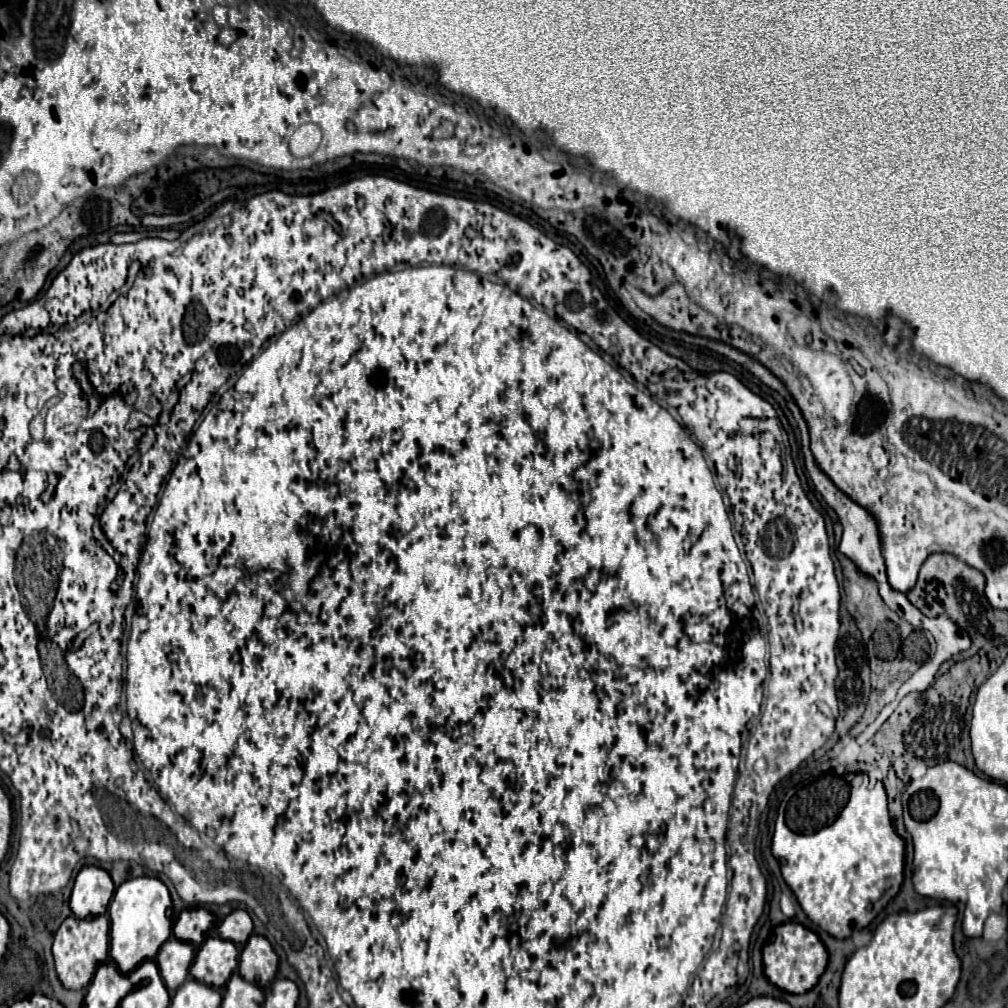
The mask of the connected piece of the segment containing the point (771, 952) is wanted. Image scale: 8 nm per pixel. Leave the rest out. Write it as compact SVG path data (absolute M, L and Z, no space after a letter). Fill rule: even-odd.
M787 921L775 927L771 939L763 945L763 965L765 965L765 975L773 985L789 993L805 993L811 987L815 987L821 973L825 971L827 951L821 939L813 931L805 929L799 923Z

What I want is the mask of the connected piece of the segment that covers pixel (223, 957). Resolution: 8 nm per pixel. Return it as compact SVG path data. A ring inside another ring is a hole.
M207 937L195 951L189 973L201 983L221 989L237 969L237 959L239 951L235 943L219 937Z

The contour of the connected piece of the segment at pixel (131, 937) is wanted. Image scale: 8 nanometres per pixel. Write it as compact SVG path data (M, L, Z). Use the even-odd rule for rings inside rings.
M137 877L137 879L127 879L121 883L113 899L107 907L107 915L111 921L111 931L109 931L109 955L117 963L117 967L127 973L133 971L139 963L153 959L161 945L169 939L171 935L171 895L165 887L165 883L157 877Z

